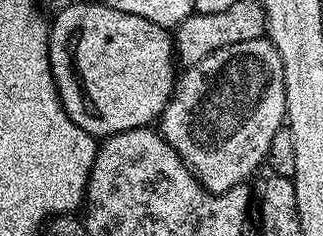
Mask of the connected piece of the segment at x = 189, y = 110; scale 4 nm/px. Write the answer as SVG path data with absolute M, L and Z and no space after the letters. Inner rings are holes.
M263 38L260 40L253 40L252 42L236 42L236 46L224 46L223 48L216 50L212 54L208 54L208 58L204 58L200 62L189 65L189 67L187 67L183 72L186 73L184 73L183 76L181 73L180 79L177 81L176 87L174 89L173 97L170 103L166 105L166 111L163 112L160 117L161 134L163 138L165 138L165 140L167 140L170 145L179 152L179 154L182 156L183 162L190 165L190 167L194 169L194 175L198 177L198 180L200 181L200 183L202 183L202 185L204 185L204 187L206 187L210 192L227 192L232 186L236 186L237 184L249 181L251 179L249 176L252 175L258 167L263 167L266 155L268 154L268 146L272 142L272 138L276 138L276 130L280 130L284 127L284 121L286 119L286 95L284 94L284 62L280 62L280 54L276 50L276 46L272 46L270 39Z

